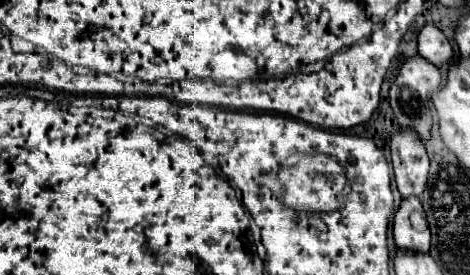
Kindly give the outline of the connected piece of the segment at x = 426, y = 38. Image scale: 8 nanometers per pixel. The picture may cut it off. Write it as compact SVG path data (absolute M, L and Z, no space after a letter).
M424 24L418 32L418 54L430 60L434 66L448 66L454 56L448 38L434 24Z

